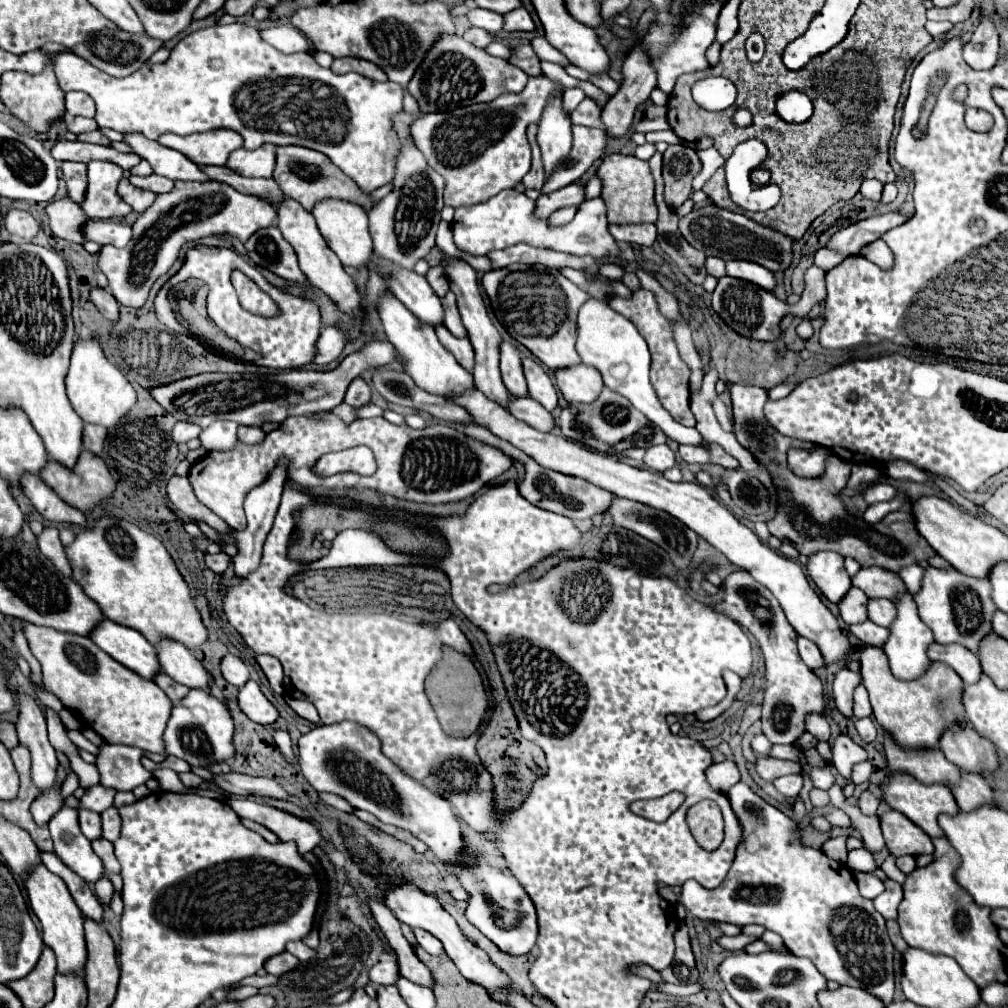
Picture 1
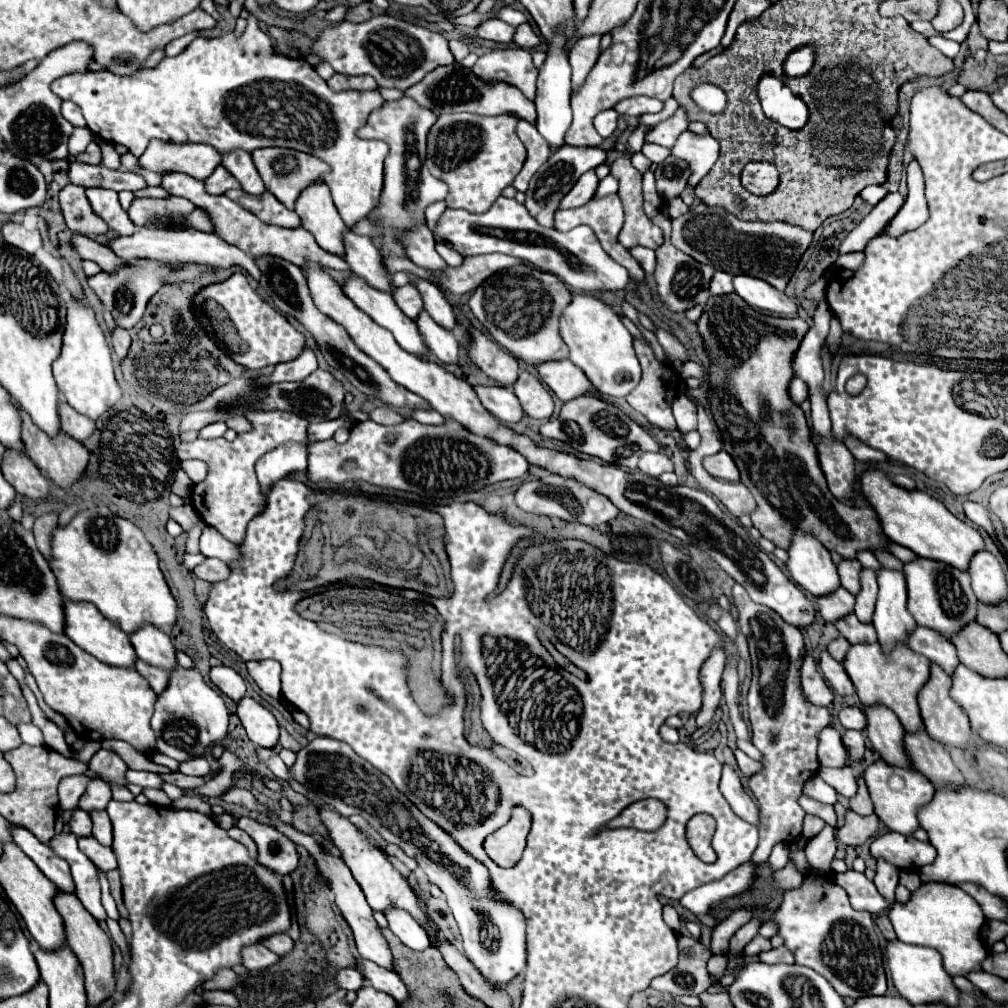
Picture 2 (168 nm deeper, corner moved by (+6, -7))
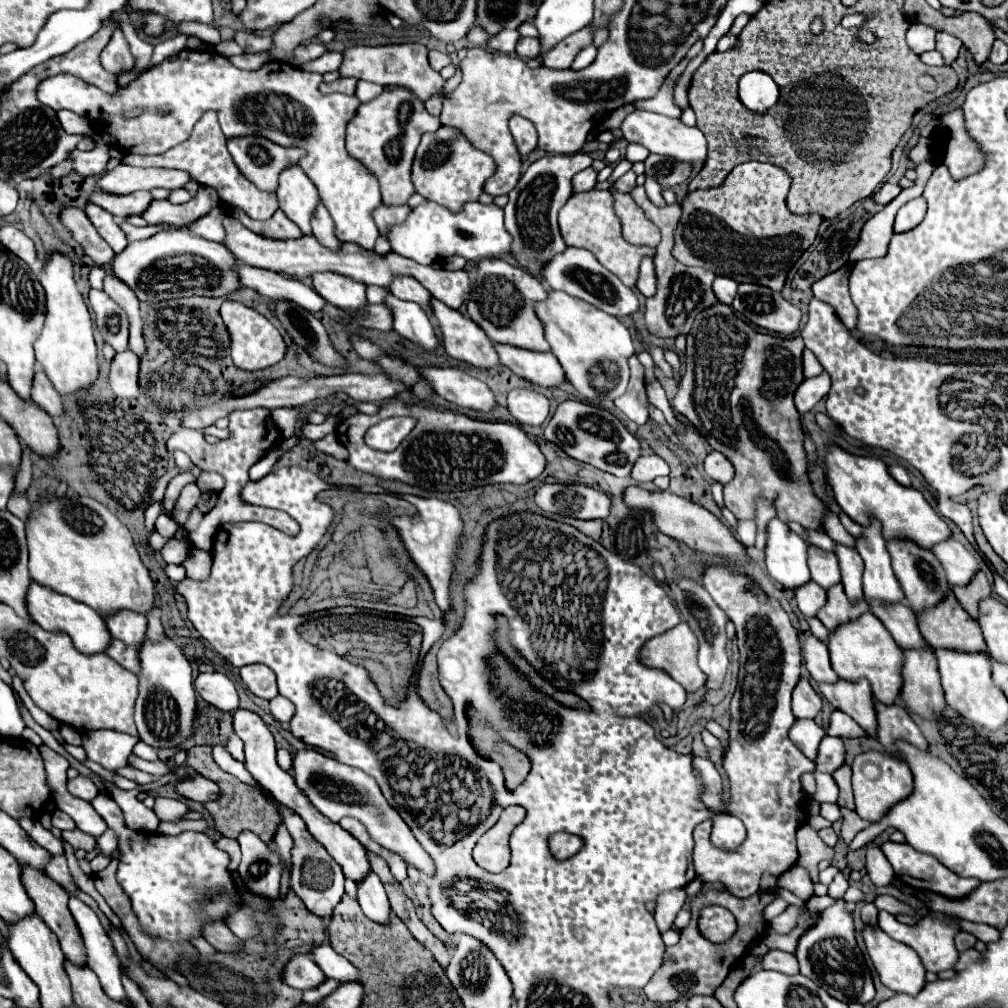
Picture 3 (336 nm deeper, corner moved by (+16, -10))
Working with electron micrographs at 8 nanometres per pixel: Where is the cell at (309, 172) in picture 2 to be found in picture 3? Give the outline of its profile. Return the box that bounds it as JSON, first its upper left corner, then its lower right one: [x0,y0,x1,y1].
[228,135,306,193]

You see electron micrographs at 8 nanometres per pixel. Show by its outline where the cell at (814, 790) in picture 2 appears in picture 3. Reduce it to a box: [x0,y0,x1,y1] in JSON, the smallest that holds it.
[820,803,840,823]

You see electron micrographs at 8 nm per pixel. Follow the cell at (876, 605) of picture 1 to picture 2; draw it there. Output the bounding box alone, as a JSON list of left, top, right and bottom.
[856,568,878,622]

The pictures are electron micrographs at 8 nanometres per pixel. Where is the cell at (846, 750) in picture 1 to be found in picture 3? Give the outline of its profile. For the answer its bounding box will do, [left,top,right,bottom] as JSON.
[790,719,826,759]

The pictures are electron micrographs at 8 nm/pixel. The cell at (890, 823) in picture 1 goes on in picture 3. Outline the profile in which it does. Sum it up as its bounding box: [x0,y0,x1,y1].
[882,841,982,899]

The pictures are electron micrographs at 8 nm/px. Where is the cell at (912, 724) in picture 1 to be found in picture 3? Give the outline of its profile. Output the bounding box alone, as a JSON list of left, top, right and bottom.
[828,611,904,705]

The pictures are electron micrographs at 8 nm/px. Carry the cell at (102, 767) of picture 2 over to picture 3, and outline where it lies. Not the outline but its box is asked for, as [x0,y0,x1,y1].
[82,729,140,771]

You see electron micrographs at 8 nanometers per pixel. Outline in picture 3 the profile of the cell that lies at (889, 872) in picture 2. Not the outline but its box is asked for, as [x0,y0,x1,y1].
[866,841,894,887]

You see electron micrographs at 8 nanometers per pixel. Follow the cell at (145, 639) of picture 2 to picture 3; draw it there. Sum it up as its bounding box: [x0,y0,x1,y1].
[104,611,146,647]

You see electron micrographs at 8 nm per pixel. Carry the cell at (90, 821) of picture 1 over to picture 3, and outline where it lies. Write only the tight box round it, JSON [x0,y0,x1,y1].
[52,809,76,829]

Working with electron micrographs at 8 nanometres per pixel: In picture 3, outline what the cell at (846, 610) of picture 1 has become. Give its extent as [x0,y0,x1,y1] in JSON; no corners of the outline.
[794,581,826,617]

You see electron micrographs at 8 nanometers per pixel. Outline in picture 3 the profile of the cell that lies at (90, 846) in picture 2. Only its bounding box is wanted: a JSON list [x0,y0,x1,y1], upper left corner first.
[62,829,96,851]

